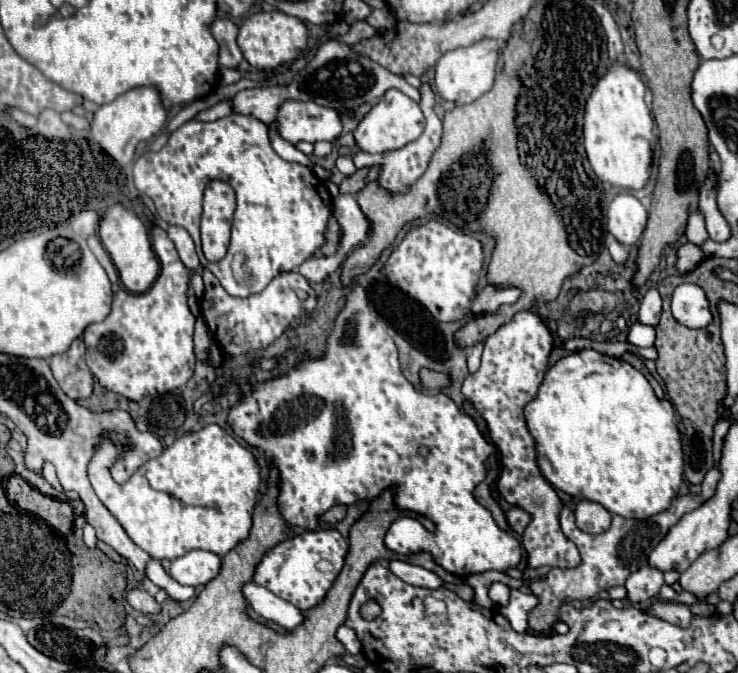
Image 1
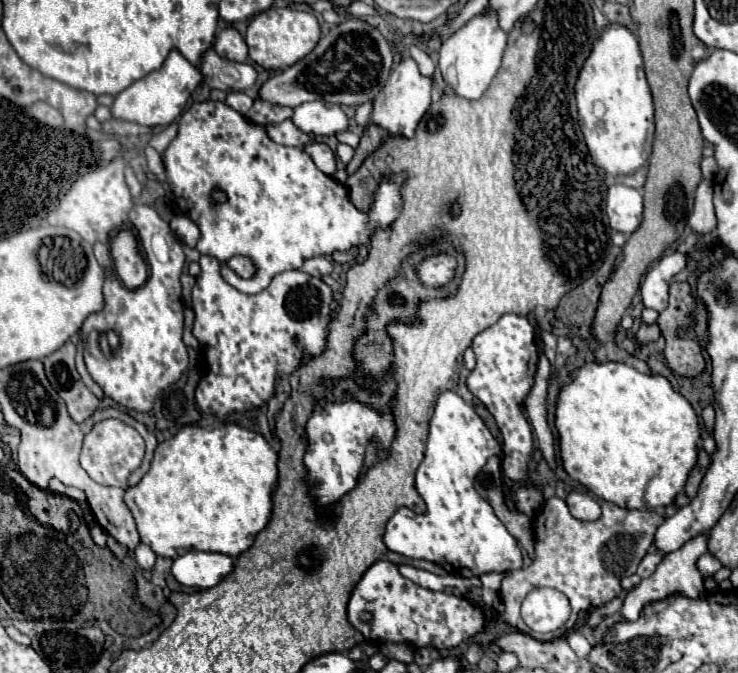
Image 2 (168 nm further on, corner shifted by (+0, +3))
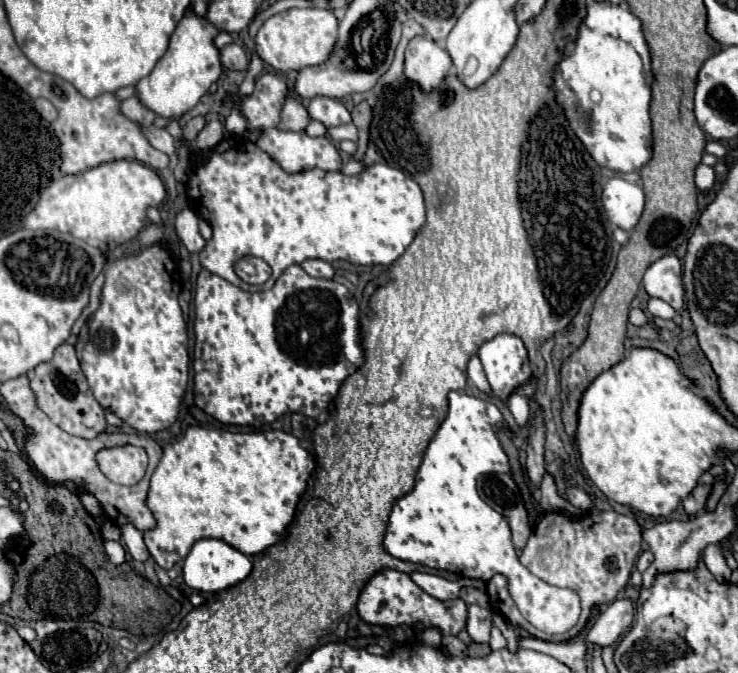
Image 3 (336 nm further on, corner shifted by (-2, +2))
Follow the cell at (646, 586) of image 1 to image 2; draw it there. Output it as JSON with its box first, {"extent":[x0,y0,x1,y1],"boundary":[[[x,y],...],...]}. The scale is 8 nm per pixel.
{"extent":[637,553,663,579],"boundary":[[[649,553],[649,555],[639,563],[637,575],[639,575],[641,579],[651,577],[651,575],[653,575],[653,571],[657,569],[657,565],[659,565],[661,561],[663,561],[663,555],[659,555],[659,553]]]}

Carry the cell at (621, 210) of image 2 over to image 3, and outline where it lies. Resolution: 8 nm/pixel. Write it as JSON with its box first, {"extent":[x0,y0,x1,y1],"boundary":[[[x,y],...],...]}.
{"extent":[601,176,645,230],"boundary":[[[617,176],[605,182],[601,200],[609,216],[609,222],[621,230],[633,230],[645,206],[645,196],[641,186],[631,184]]]}

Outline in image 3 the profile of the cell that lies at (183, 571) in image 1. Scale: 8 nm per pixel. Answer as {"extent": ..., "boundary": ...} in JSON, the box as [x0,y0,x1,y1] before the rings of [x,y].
{"extent":[183,538,253,594],"boundary":[[[205,538],[205,540],[195,542],[191,552],[187,554],[187,558],[183,562],[183,578],[185,578],[187,586],[191,586],[193,590],[205,592],[205,594],[215,594],[215,592],[221,592],[221,590],[231,588],[231,586],[239,584],[241,580],[245,580],[245,576],[249,576],[251,568],[253,568],[251,558],[245,556],[243,552],[239,552],[237,548],[229,546],[223,540]]]}

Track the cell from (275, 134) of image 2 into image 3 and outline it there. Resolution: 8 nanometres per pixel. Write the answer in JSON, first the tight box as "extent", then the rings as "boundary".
{"extent":[281,98,309,130],"boundary":[[[289,98],[283,106],[283,120],[281,120],[281,128],[285,130],[305,130],[309,124],[309,114],[307,108],[301,104],[301,100],[297,98]]]}

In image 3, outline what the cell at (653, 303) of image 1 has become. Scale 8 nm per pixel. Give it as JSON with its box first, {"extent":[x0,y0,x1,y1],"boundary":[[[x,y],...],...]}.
{"extent":[643,254,683,310],"boundary":[[[667,254],[653,262],[643,278],[643,288],[651,298],[661,298],[669,302],[675,310],[683,306],[683,282],[681,282],[681,262],[675,254]]]}

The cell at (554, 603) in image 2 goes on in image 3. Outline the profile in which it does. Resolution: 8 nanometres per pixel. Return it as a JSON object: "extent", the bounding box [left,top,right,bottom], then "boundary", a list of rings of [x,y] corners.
{"extent":[383,392,579,634],"boundary":[[[465,392],[449,394],[449,414],[429,442],[425,460],[415,476],[415,488],[395,502],[383,546],[399,560],[455,572],[471,580],[487,582],[495,574],[503,574],[509,592],[521,596],[521,602],[517,602],[521,614],[535,628],[549,634],[561,634],[579,620],[579,596],[573,590],[545,584],[533,576],[517,558],[505,518],[477,494],[475,484],[481,474],[509,472],[509,458],[497,438],[501,426],[509,424],[493,402],[485,402]]]}

